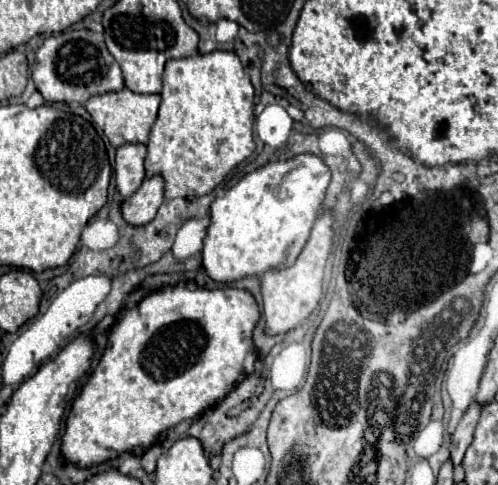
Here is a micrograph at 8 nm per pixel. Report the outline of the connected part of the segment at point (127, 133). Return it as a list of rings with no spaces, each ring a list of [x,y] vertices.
[[[122,88],[118,92],[106,92],[106,94],[96,94],[86,102],[86,110],[94,118],[94,122],[102,128],[102,132],[108,136],[110,144],[114,148],[122,144],[132,144],[132,142],[148,142],[150,126],[156,120],[160,106],[160,94],[136,94],[130,92],[128,88]]]

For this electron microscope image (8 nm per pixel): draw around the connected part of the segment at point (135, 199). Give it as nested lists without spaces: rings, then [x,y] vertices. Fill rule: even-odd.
[[[160,174],[152,178],[144,178],[142,186],[124,200],[122,204],[122,216],[130,224],[148,224],[164,202],[164,178]]]

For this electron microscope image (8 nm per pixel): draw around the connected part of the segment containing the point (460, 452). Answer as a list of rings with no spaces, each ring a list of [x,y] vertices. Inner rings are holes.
[[[472,402],[470,408],[466,410],[466,414],[462,416],[460,424],[456,426],[454,434],[452,434],[452,444],[450,444],[450,458],[454,464],[460,464],[464,458],[466,448],[472,444],[474,440],[474,428],[480,420],[480,412],[482,412],[482,404],[480,402]]]

